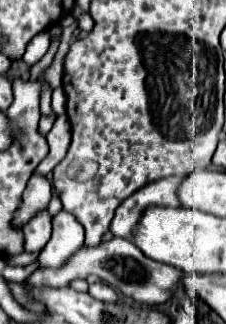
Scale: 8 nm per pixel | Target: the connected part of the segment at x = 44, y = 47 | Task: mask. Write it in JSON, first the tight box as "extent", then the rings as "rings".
{"extent":[23,30,49,66],"rings":[[[44,30],[43,32],[39,32],[39,34],[33,36],[31,42],[27,44],[27,50],[25,50],[25,58],[23,58],[23,60],[25,60],[29,66],[33,66],[35,62],[39,62],[39,60],[45,56],[45,52],[48,51],[49,45],[49,31]]]}

